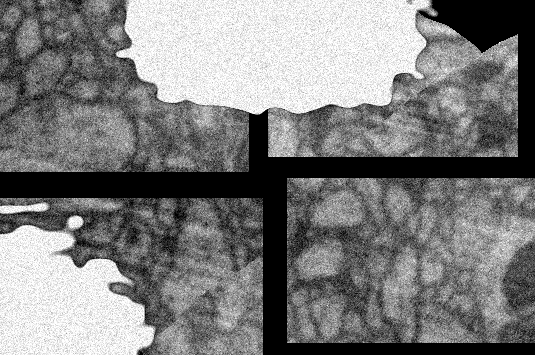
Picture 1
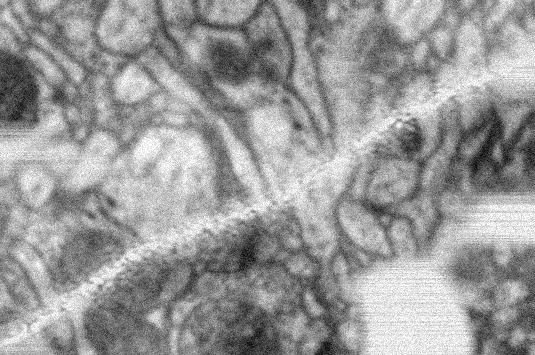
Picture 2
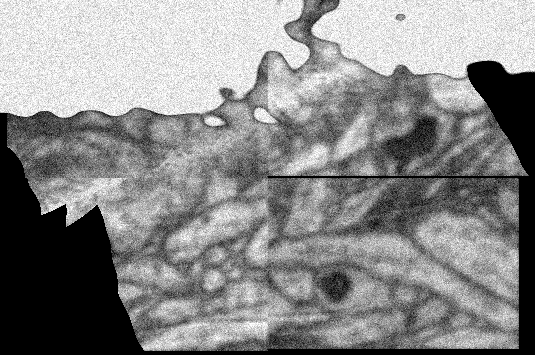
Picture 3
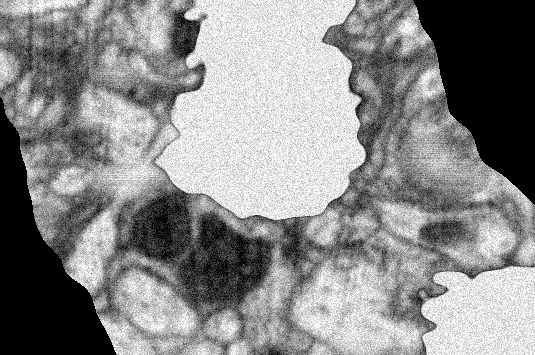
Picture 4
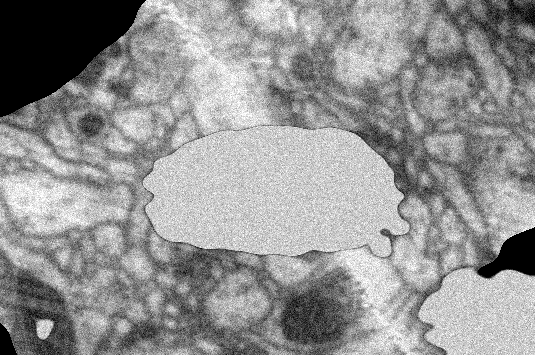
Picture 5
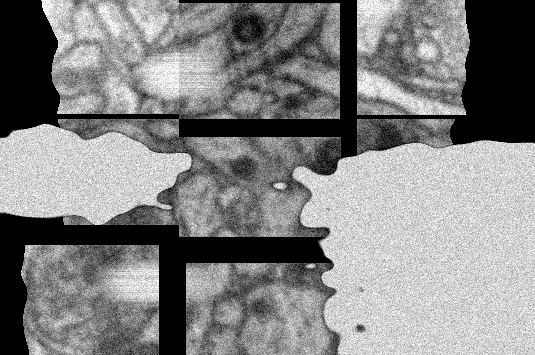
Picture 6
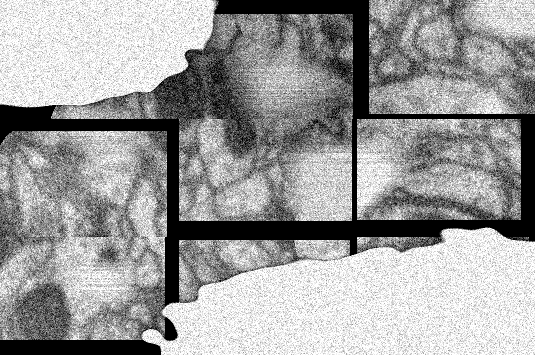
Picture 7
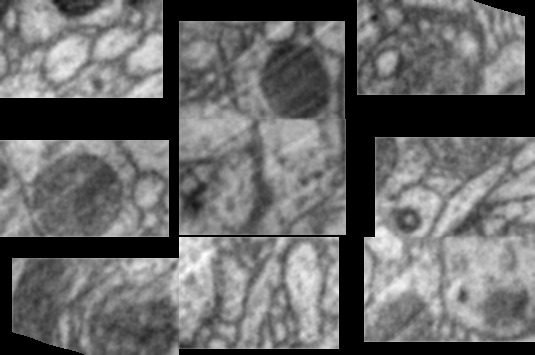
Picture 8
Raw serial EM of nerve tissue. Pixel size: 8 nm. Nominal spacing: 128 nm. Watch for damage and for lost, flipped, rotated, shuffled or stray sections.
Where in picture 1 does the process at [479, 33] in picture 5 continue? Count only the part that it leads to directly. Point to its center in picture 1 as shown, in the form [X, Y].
[27, 40]

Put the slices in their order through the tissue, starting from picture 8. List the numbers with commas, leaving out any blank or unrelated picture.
8, 2, 3, 6, 4, 7, 1, 5

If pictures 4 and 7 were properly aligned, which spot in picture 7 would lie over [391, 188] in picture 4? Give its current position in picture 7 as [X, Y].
[389, 202]

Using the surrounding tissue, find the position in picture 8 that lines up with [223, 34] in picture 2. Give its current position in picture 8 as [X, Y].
[304, 55]

